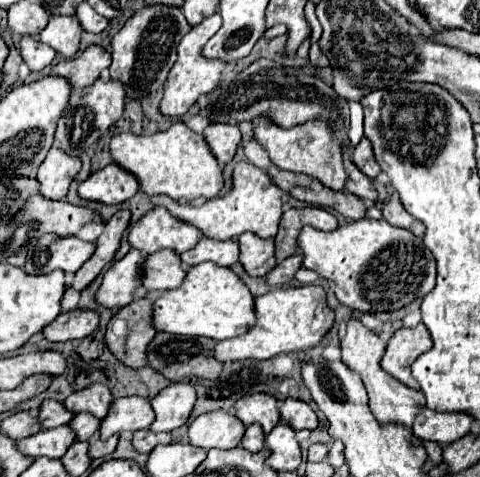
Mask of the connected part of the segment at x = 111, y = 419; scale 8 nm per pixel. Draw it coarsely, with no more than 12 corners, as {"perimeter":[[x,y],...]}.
{"perimeter":[[146,398],[112,400],[100,438],[136,432],[154,422]]}

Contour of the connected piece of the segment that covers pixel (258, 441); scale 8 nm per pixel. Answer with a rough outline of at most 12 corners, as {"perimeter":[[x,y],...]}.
{"perimeter":[[246,428],[240,446],[250,452],[264,448],[262,428]]}

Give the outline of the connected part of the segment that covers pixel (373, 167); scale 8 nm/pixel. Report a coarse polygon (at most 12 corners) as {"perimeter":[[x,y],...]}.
{"perimeter":[[362,138],[354,150],[354,164],[376,178],[380,168],[368,138]]}

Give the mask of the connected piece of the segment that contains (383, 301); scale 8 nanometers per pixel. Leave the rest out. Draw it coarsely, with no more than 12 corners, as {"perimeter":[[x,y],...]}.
{"perimeter":[[362,218],[304,228],[340,304],[392,312],[436,284],[422,238]]}

